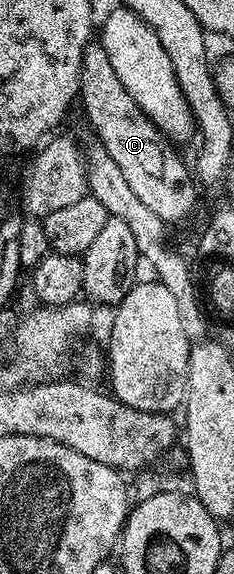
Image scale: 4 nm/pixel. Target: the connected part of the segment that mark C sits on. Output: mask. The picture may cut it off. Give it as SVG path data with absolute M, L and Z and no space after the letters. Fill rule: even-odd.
M90 42L84 49L84 61L78 86L80 104L86 110L86 119L95 131L97 142L116 161L120 173L124 173L124 181L132 188L132 193L156 213L168 225L174 225L186 219L194 211L198 203L198 191L195 176L191 168L173 151L165 135L158 126L136 105L132 93L124 89L124 81L116 77L116 69L112 69L112 61L105 47L97 42Z

